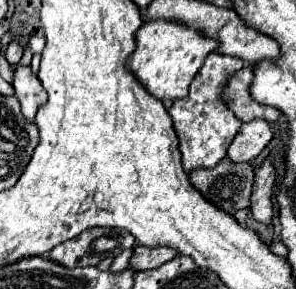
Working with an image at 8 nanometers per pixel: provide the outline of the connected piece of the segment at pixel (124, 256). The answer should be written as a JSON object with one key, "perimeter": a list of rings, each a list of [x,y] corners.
{"perimeter":[[[126,249],[126,251],[122,251],[116,259],[114,259],[114,263],[112,263],[112,267],[110,267],[110,271],[114,271],[114,273],[120,273],[120,271],[124,271],[126,267],[128,267],[128,259],[130,259],[130,255],[132,255],[132,249]]]}

